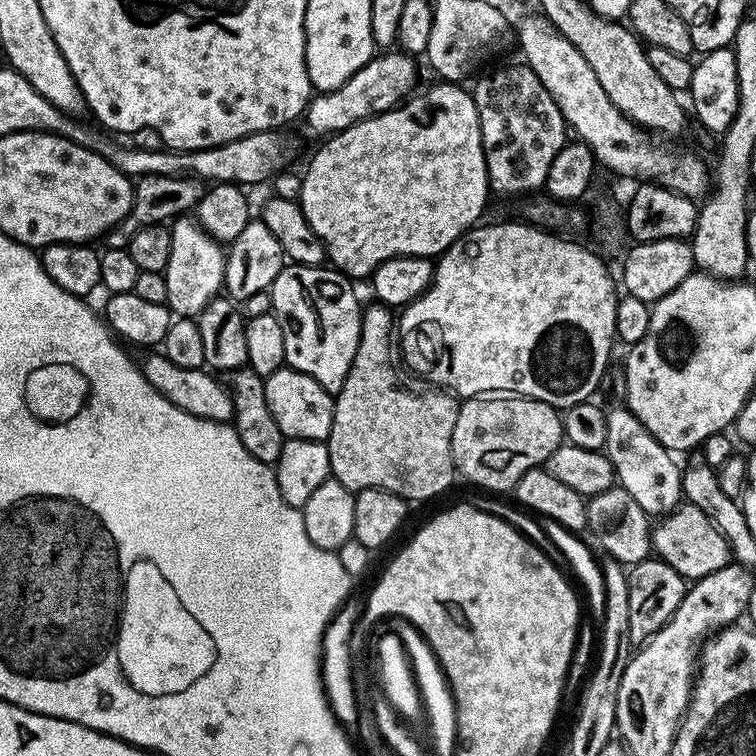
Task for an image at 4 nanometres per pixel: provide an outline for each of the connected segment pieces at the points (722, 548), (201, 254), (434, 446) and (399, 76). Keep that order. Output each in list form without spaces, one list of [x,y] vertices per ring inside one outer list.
[[[687,502],[655,521],[651,529],[651,551],[688,582],[706,578],[706,574],[714,574],[714,570],[722,570],[733,563],[730,546],[724,535],[716,529],[716,524],[710,522],[710,518],[702,514],[698,506]]]
[[[180,218],[171,225],[172,245],[170,258],[164,268],[166,278],[167,307],[177,317],[195,318],[209,307],[212,296],[221,294],[225,287],[225,249],[204,233],[199,223],[192,218]]]
[[[372,302],[369,308],[367,305],[363,309],[360,318],[360,341],[358,342],[358,350],[354,354],[354,362],[346,374],[344,384],[334,396],[334,403],[332,405],[332,429],[326,441],[328,453],[330,454],[330,466],[332,467],[331,479],[338,481],[342,486],[346,486],[353,494],[366,490],[367,488],[381,488],[387,492],[393,492],[396,496],[404,497],[405,501],[408,502],[413,502],[412,500],[432,500],[435,496],[442,495],[451,486],[452,476],[454,477],[452,435],[454,434],[454,422],[456,421],[458,404],[451,395],[436,390],[433,396],[412,396],[405,402],[404,408],[400,408],[400,388],[396,385],[396,368],[392,365],[392,344],[394,348],[393,313],[385,305],[379,302]]]
[[[400,50],[373,55],[372,61],[362,66],[362,70],[358,70],[358,74],[354,74],[354,78],[347,80],[341,88],[313,95],[306,109],[309,130],[328,132],[324,134],[343,132],[359,120],[369,120],[372,116],[380,116],[397,107],[417,87],[416,64],[412,60],[415,59],[411,55]]]

